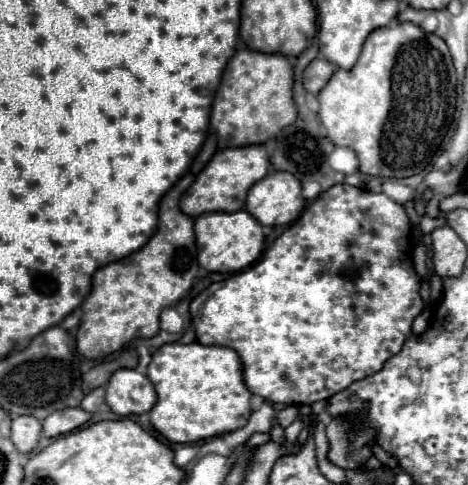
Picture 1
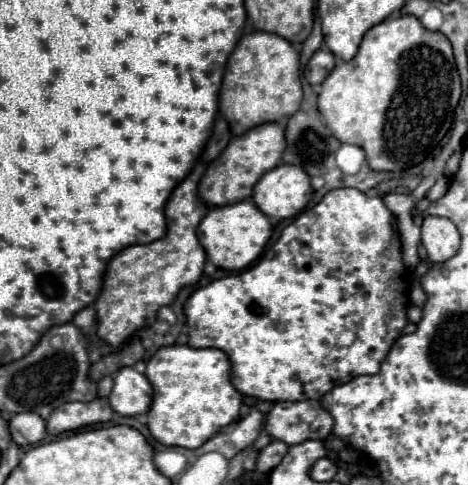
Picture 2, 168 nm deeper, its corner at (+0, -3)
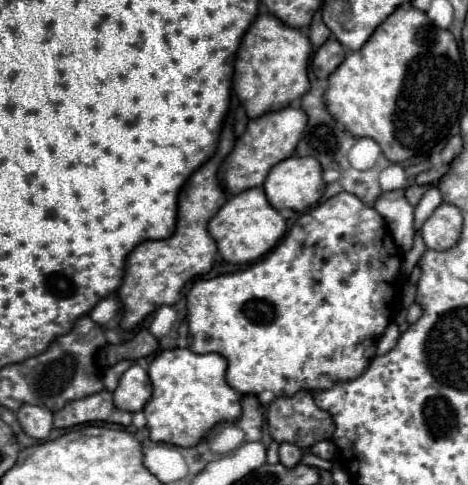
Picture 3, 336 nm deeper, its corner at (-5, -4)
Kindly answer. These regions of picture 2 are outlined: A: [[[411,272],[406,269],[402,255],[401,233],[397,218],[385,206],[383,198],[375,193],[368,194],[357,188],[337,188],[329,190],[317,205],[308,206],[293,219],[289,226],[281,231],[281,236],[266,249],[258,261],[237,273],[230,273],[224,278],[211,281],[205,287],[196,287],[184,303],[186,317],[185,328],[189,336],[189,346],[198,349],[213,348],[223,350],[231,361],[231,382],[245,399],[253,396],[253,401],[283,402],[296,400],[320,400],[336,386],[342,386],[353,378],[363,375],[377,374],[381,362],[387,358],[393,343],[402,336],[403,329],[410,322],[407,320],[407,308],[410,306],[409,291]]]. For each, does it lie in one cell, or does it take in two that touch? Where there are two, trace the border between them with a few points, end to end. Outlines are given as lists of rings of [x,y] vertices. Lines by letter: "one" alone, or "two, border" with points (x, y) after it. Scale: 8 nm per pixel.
A: one

